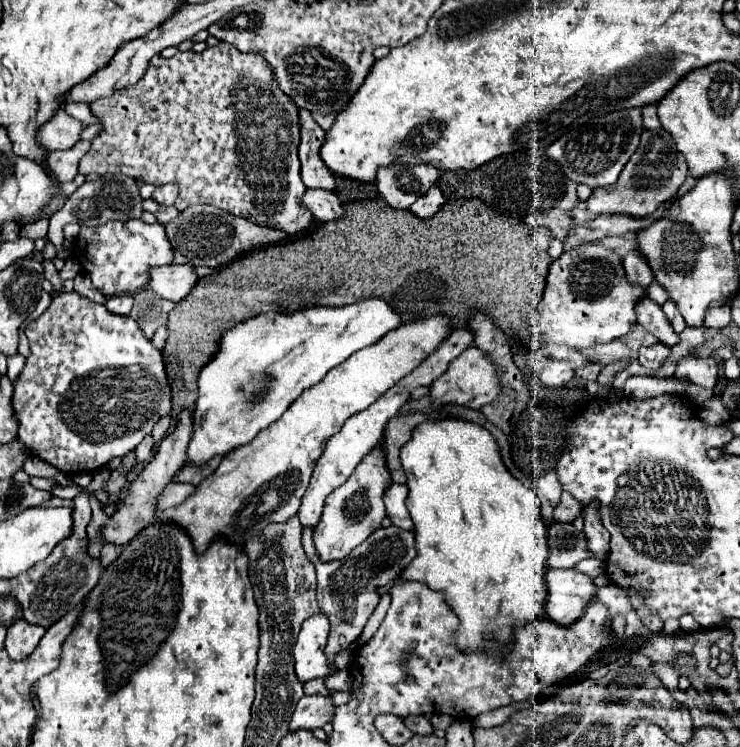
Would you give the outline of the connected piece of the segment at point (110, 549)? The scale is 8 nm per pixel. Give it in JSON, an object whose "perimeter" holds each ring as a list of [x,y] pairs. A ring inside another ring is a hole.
{"perimeter":[[[103,545],[103,549],[101,549],[101,565],[103,565],[103,569],[107,567],[107,563],[111,563],[119,555],[119,551],[121,551],[121,547]]]}

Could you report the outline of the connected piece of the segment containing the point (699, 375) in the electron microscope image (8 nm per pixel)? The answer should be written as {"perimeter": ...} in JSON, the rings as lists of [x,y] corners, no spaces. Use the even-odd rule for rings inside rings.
{"perimeter":[[[683,357],[677,365],[675,377],[677,379],[689,379],[691,383],[699,387],[713,389],[717,383],[717,363],[713,357],[697,359],[697,357]]]}

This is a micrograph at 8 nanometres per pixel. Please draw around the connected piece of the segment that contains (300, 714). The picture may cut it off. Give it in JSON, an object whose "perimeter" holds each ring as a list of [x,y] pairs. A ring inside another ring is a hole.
{"perimeter":[[[305,695],[291,719],[291,731],[297,729],[315,729],[315,727],[323,727],[325,723],[329,723],[333,719],[335,713],[335,705],[331,695]]]}

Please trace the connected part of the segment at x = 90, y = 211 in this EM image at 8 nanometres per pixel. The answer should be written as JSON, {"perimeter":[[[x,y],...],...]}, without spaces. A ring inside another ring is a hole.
{"perimeter":[[[103,175],[97,181],[89,183],[85,181],[69,199],[67,205],[63,205],[63,209],[59,209],[59,213],[55,213],[55,217],[51,217],[49,221],[49,239],[57,249],[57,257],[66,259],[69,253],[63,247],[63,228],[69,223],[79,223],[79,225],[87,225],[87,227],[99,227],[105,225],[107,221],[129,221],[129,219],[139,219],[143,213],[143,199],[139,195],[139,187],[135,183],[133,177],[127,175]],[[87,199],[89,205],[83,205],[83,201]]]}

